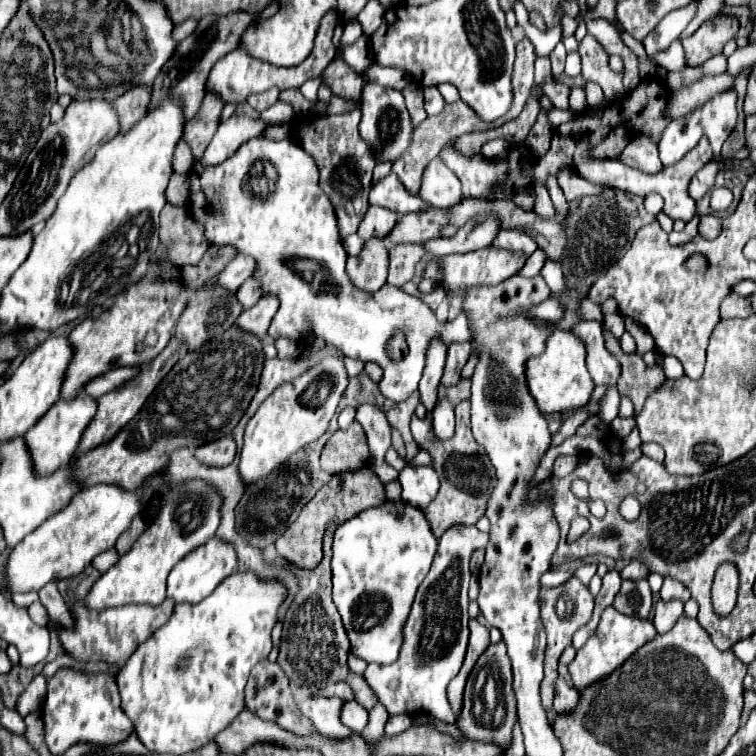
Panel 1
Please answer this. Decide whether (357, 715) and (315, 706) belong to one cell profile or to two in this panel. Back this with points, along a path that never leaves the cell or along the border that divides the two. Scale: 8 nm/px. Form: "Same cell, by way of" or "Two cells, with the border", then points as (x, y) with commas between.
Two cells, with the border (345, 701), (340, 713), (340, 721), (346, 727), (349, 727), (353, 734)

